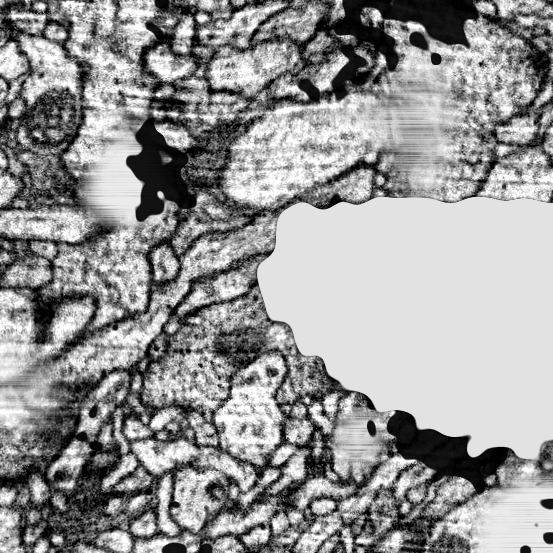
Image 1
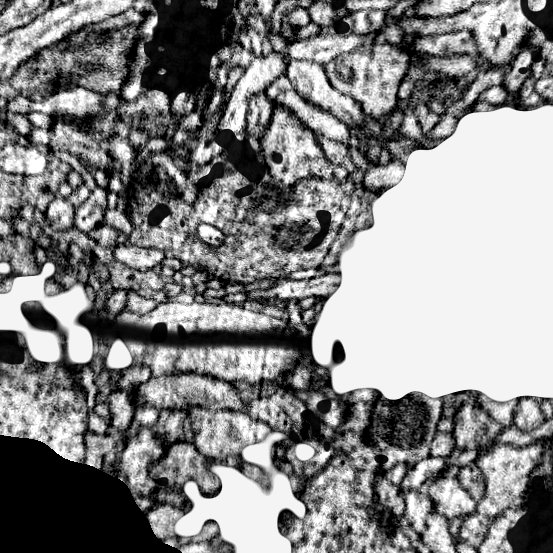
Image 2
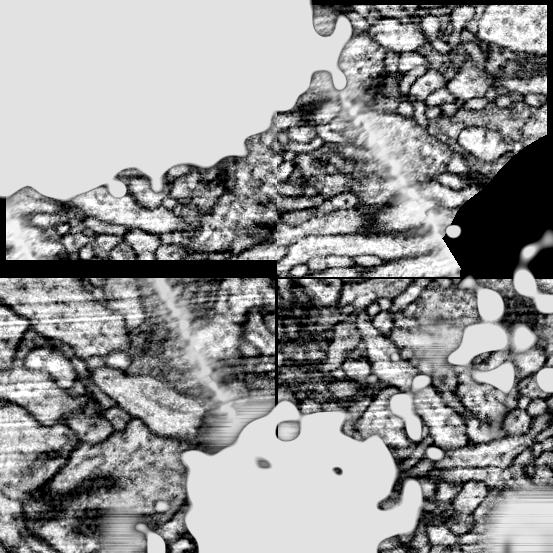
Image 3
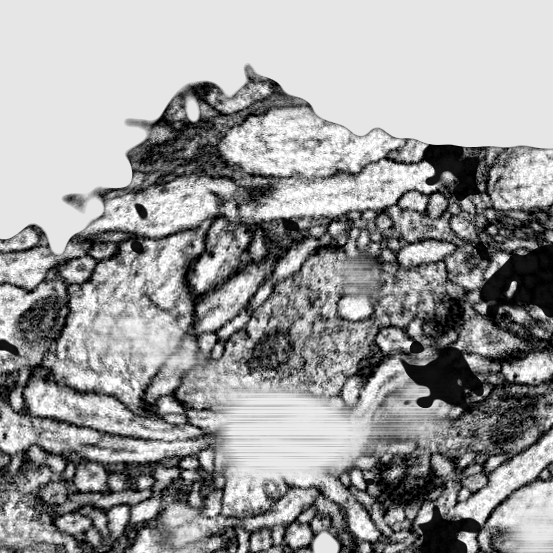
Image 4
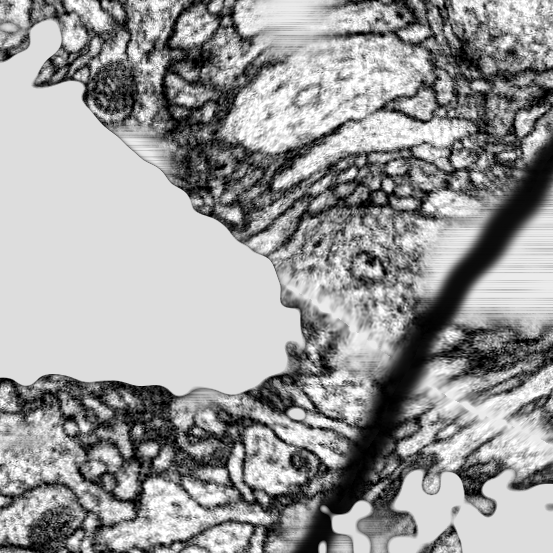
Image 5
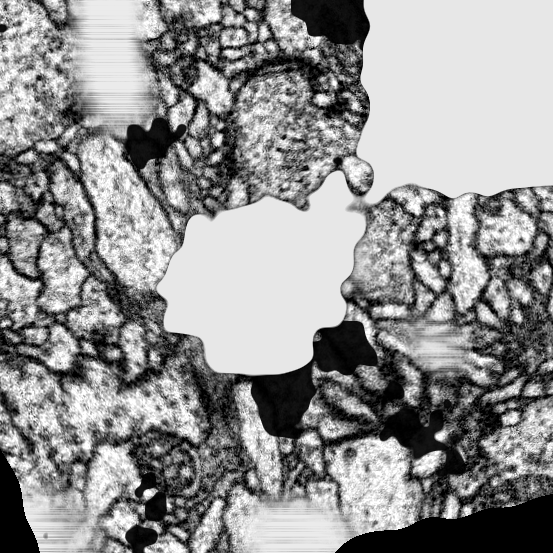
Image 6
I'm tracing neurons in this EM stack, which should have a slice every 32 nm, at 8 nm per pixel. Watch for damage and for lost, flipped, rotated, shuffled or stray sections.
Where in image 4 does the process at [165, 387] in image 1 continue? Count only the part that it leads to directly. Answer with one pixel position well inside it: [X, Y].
[290, 347]

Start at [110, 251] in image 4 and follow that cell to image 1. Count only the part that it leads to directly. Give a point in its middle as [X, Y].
[45, 249]

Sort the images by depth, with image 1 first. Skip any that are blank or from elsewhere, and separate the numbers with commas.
1, 6, 3, 5, 2, 4

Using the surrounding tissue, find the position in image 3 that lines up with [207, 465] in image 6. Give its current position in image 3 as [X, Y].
[171, 335]

